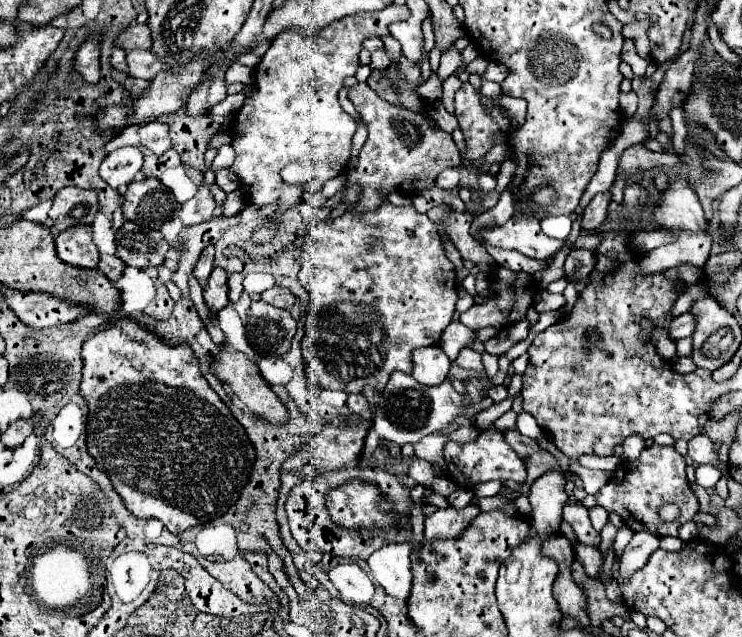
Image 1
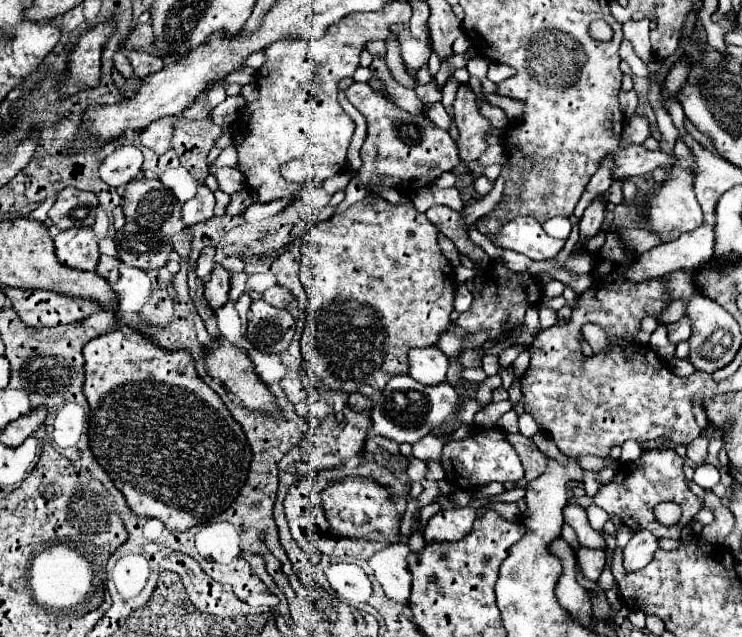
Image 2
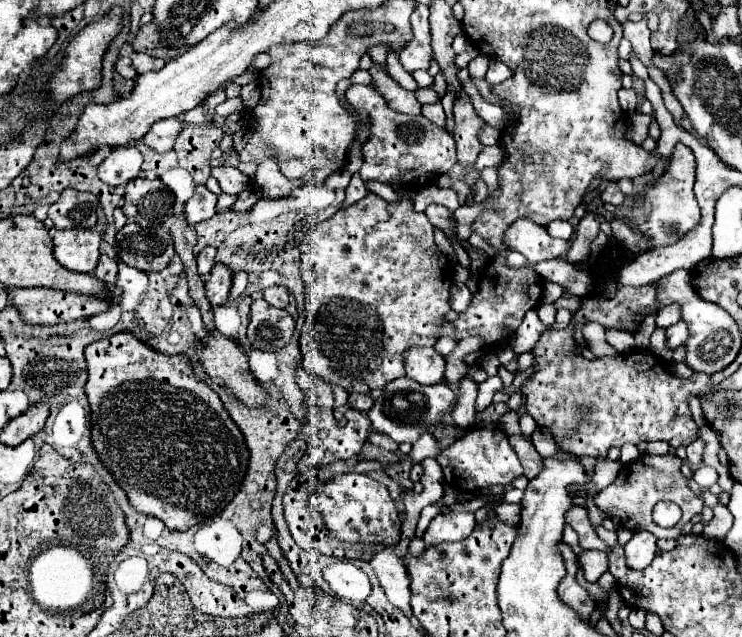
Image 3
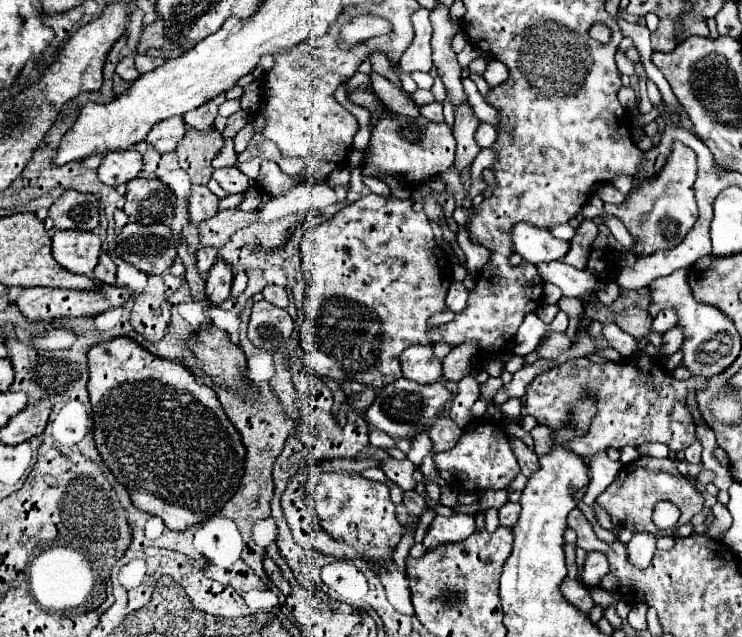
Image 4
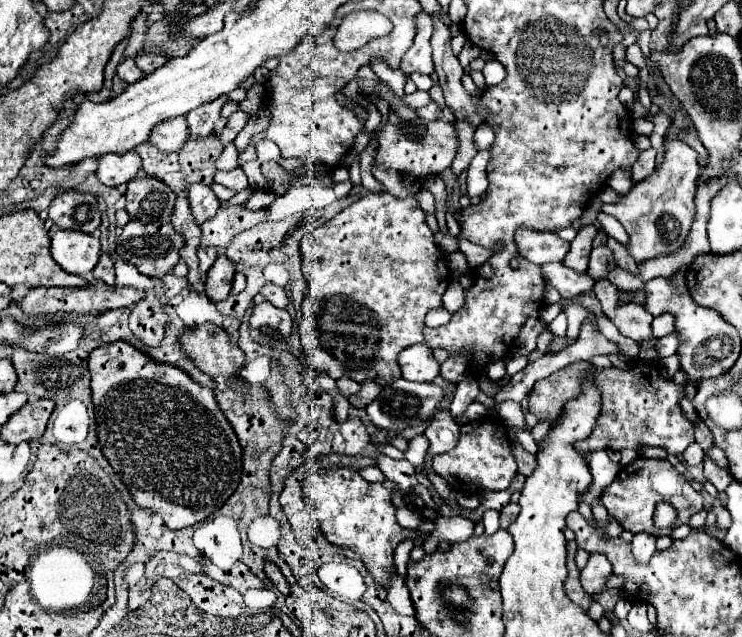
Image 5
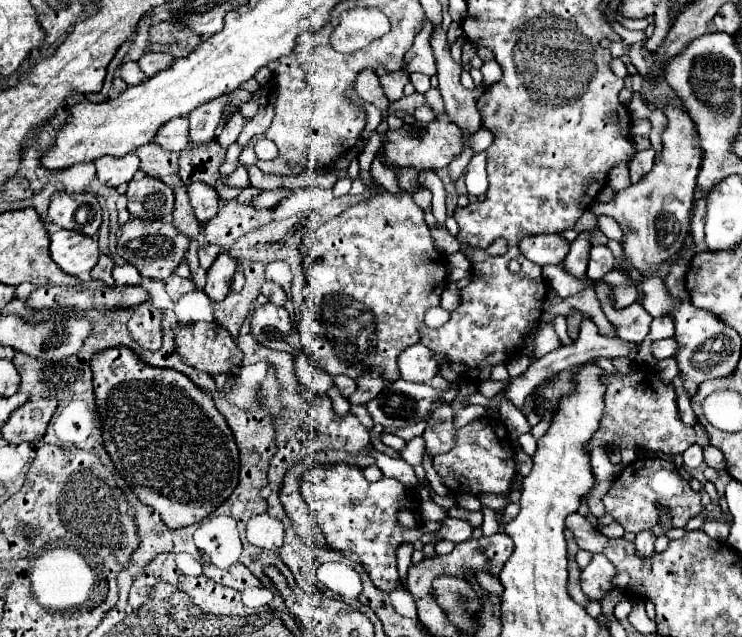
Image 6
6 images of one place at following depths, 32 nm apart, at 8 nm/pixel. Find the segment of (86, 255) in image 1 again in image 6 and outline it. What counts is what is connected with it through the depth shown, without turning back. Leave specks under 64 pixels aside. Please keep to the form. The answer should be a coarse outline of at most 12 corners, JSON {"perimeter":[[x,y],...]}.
{"perimeter":[[58,230],[50,256],[66,274],[80,276],[96,266],[96,238]]}

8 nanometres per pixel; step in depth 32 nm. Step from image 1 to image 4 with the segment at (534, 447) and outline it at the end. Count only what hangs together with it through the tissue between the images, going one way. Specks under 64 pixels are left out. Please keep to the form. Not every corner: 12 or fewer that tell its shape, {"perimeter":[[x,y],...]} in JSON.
{"perimeter":[[510,438],[522,474],[534,476],[540,468],[538,454],[520,438]]}

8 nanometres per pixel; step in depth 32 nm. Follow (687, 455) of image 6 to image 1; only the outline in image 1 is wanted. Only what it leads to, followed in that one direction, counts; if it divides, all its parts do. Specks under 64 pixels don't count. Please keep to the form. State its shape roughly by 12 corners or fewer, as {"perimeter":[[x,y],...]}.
{"perimeter":[[706,434],[688,442],[688,456],[696,464],[720,464],[714,442]]}

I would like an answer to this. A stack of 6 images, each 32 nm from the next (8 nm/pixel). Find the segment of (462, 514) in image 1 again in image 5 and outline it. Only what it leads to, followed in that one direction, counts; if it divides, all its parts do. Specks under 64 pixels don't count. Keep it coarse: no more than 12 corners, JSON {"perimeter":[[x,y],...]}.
{"perimeter":[[464,516],[436,518],[424,540],[434,552],[440,542],[462,542],[474,534]]}

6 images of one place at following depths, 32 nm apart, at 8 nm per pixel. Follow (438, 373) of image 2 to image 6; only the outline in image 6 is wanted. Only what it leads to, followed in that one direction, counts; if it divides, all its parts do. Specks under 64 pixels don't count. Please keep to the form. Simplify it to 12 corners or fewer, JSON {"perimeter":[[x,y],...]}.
{"perimeter":[[424,344],[398,356],[400,376],[430,382],[438,374],[434,352]]}

